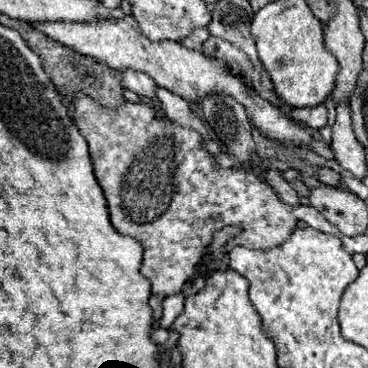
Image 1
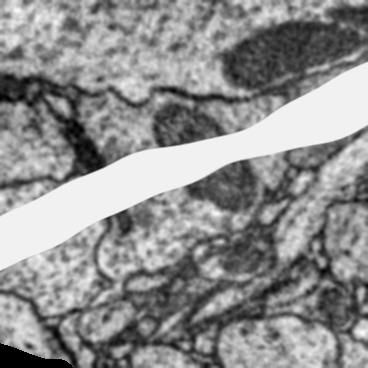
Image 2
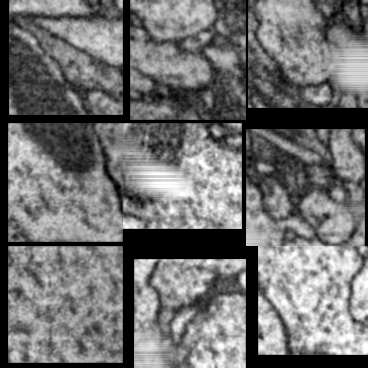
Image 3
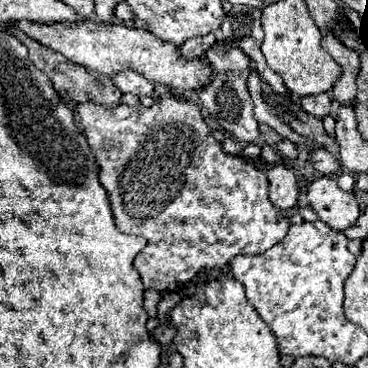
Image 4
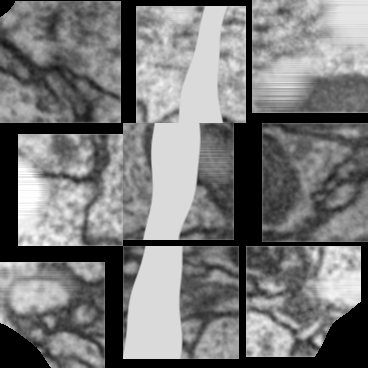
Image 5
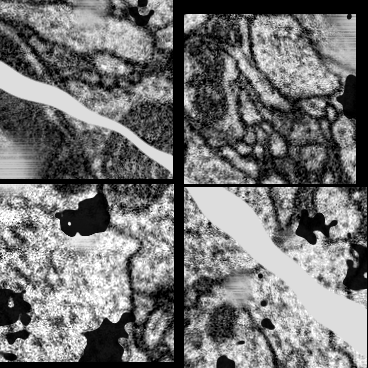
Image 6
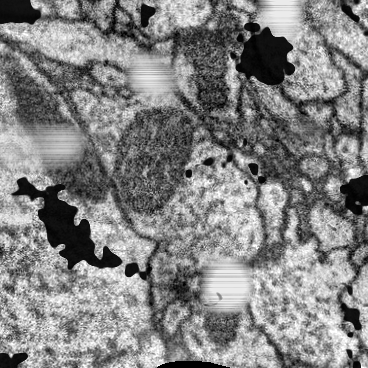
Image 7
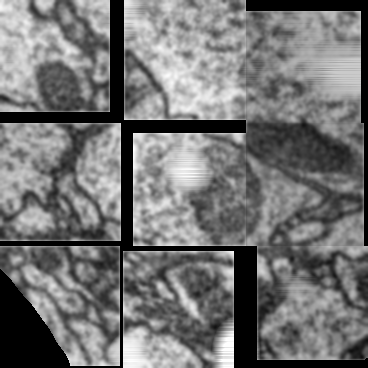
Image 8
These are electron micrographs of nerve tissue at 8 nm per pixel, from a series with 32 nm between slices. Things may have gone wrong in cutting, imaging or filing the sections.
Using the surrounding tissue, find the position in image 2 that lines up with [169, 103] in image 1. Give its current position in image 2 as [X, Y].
[274, 208]

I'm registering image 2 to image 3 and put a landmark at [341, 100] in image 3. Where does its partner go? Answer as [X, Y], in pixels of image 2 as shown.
[191, 359]

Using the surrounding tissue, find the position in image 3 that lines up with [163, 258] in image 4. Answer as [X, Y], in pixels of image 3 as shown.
[179, 272]

